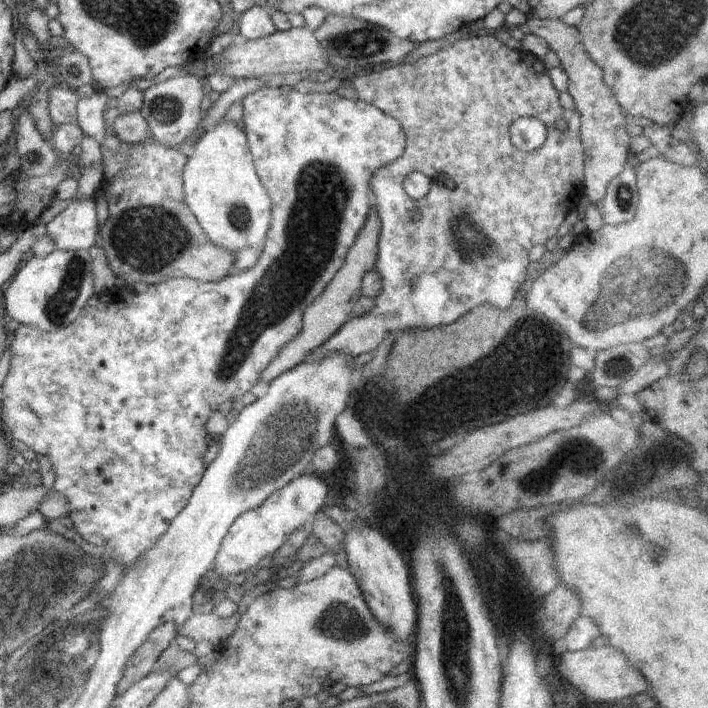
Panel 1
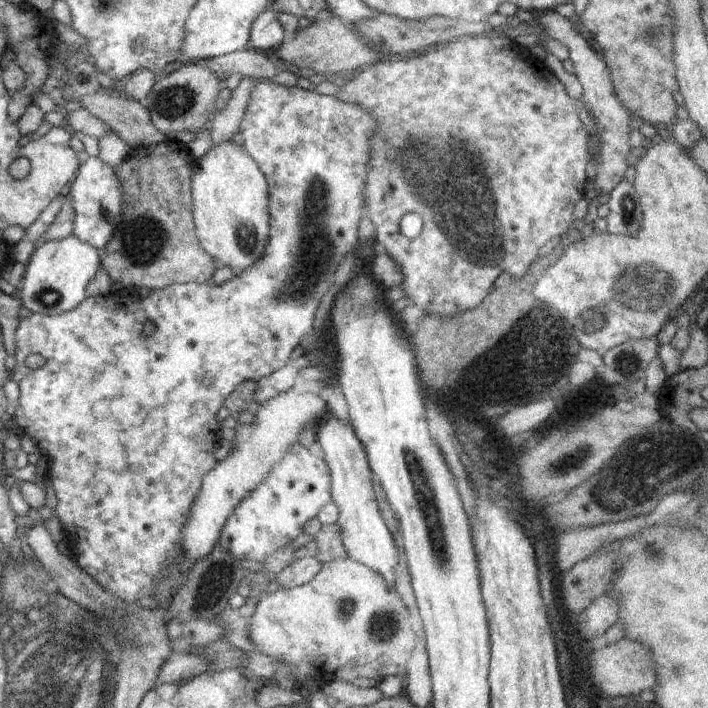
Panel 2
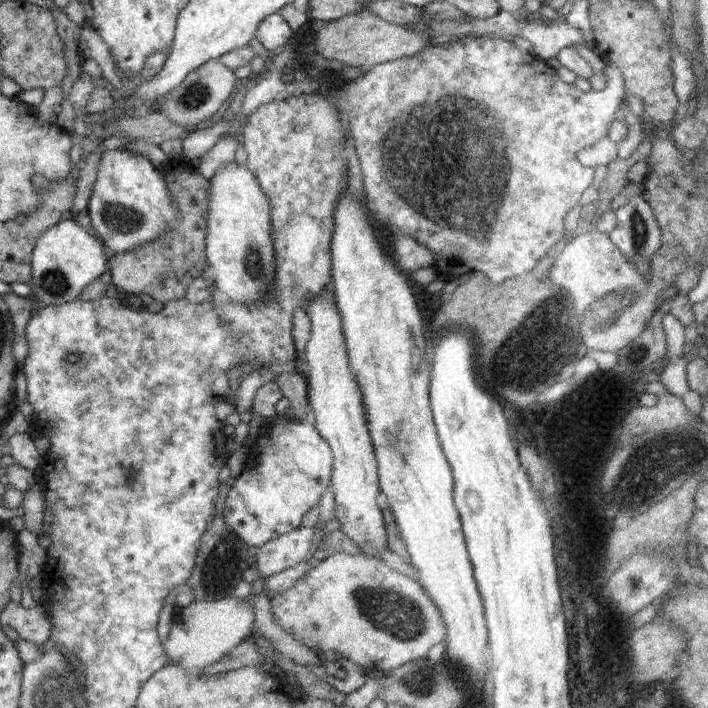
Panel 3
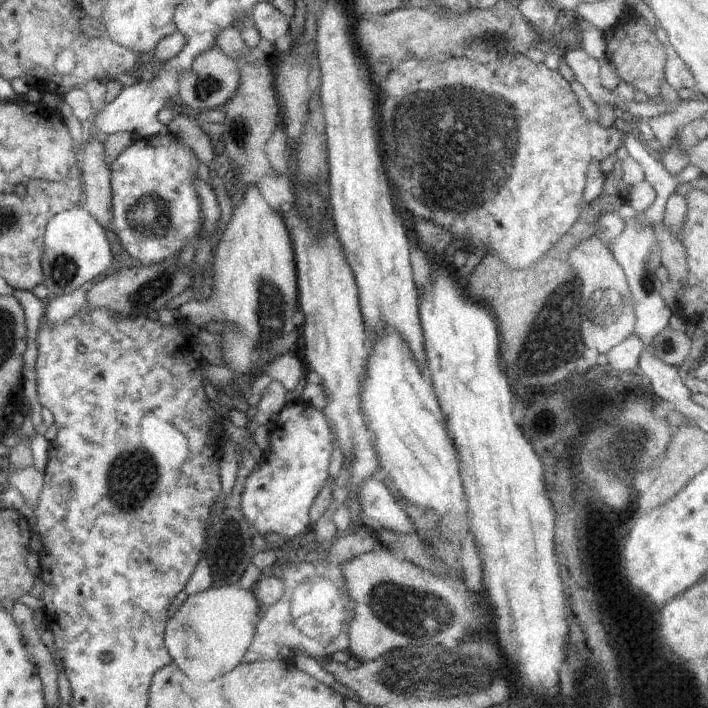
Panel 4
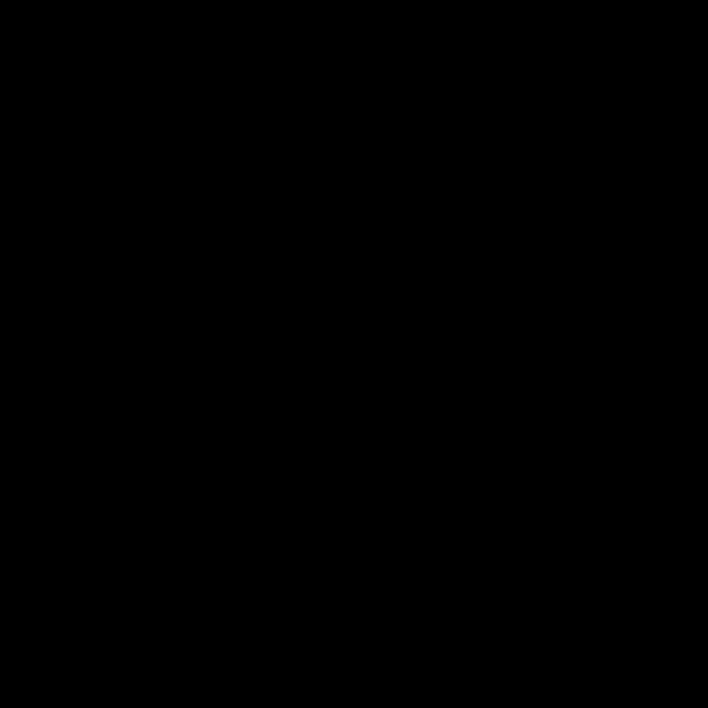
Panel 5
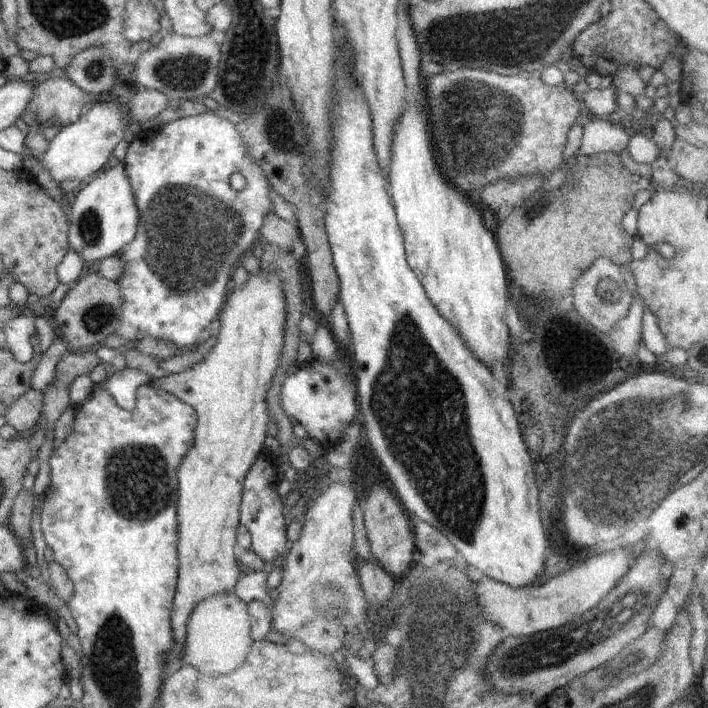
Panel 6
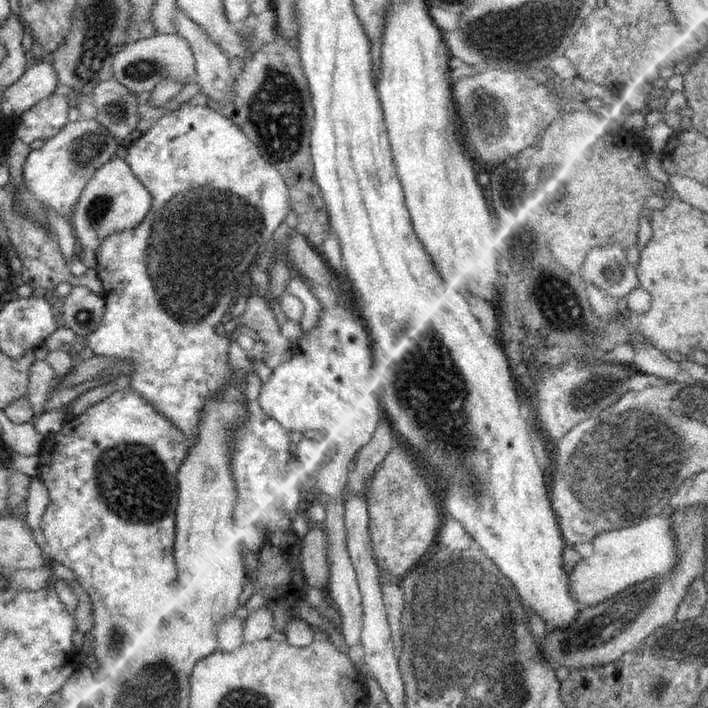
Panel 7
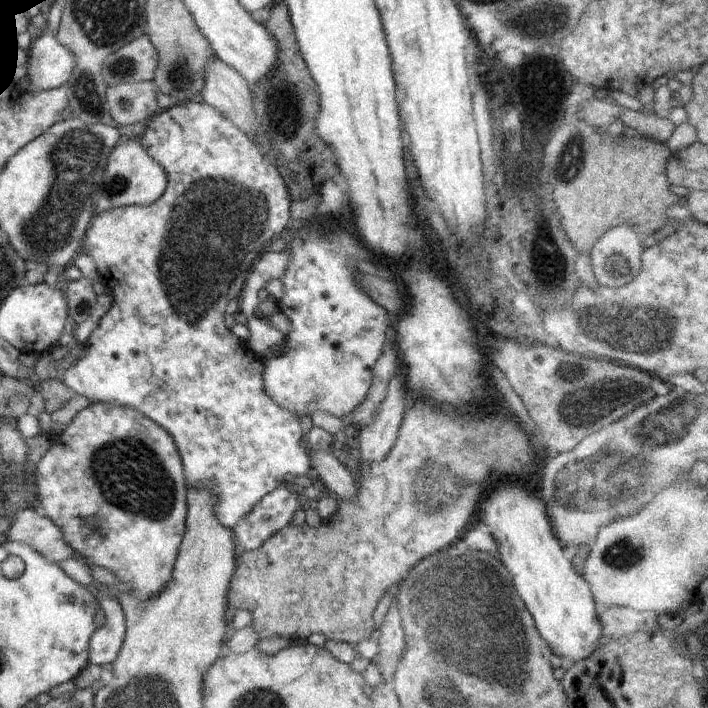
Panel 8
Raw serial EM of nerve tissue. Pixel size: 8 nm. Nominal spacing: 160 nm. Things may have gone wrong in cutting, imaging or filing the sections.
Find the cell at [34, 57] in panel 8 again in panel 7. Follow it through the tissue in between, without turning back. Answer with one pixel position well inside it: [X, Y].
[39, 82]

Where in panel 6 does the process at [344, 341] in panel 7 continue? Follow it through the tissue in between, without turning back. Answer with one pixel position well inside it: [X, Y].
[317, 396]

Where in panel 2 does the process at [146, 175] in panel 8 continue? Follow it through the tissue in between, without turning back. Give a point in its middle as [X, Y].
[58, 275]

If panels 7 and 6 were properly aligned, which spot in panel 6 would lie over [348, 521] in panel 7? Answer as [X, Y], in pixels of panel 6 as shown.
[345, 525]

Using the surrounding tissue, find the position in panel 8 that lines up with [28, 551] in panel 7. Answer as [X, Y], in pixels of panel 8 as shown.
[31, 547]

